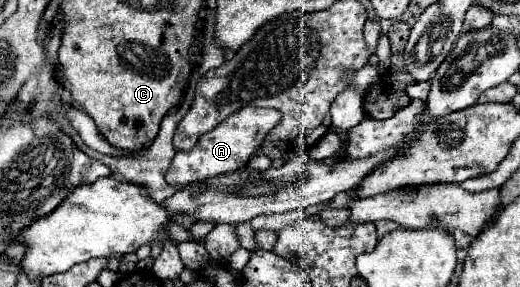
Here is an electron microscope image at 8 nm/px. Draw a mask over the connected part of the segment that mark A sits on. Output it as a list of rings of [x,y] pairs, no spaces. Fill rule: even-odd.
[[[245,106],[245,108],[237,110],[237,112],[233,112],[221,124],[217,124],[211,132],[203,134],[199,138],[199,142],[195,144],[195,148],[191,148],[189,152],[183,152],[183,150],[175,152],[175,156],[171,160],[171,166],[169,166],[169,172],[167,172],[167,184],[181,190],[181,188],[185,188],[187,184],[193,184],[193,182],[203,182],[203,180],[213,178],[213,176],[237,172],[237,168],[247,166],[249,160],[259,150],[262,150],[271,160],[285,158],[287,152],[263,144],[265,136],[273,130],[275,124],[279,124],[279,120],[281,120],[281,112],[275,110],[275,108]]]

